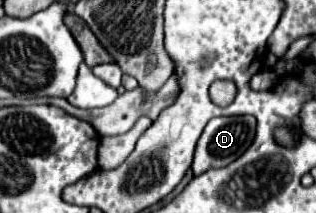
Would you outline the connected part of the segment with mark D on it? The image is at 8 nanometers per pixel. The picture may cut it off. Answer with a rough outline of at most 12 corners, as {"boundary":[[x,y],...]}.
{"boundary":[[249,115],[215,117],[203,129],[193,173],[225,167],[255,137]]}

